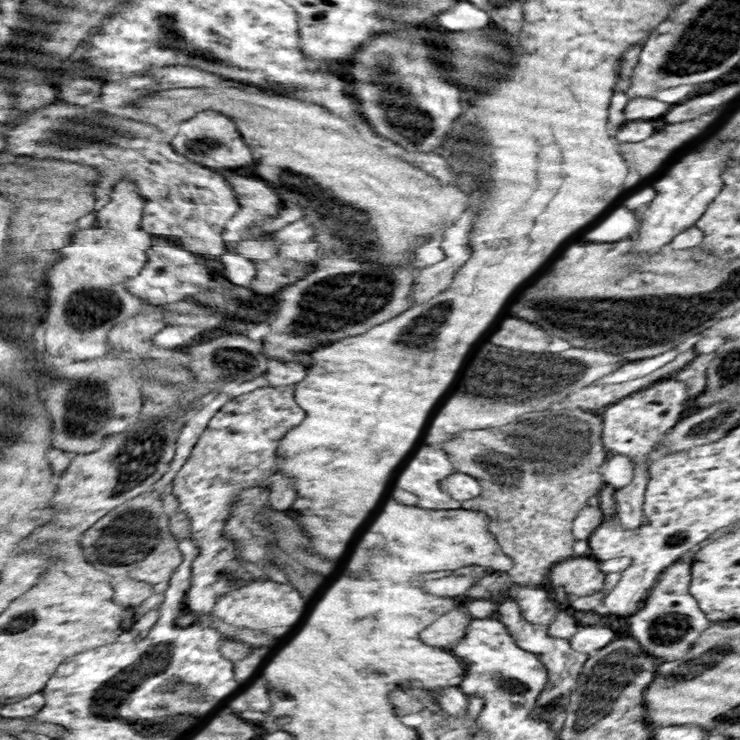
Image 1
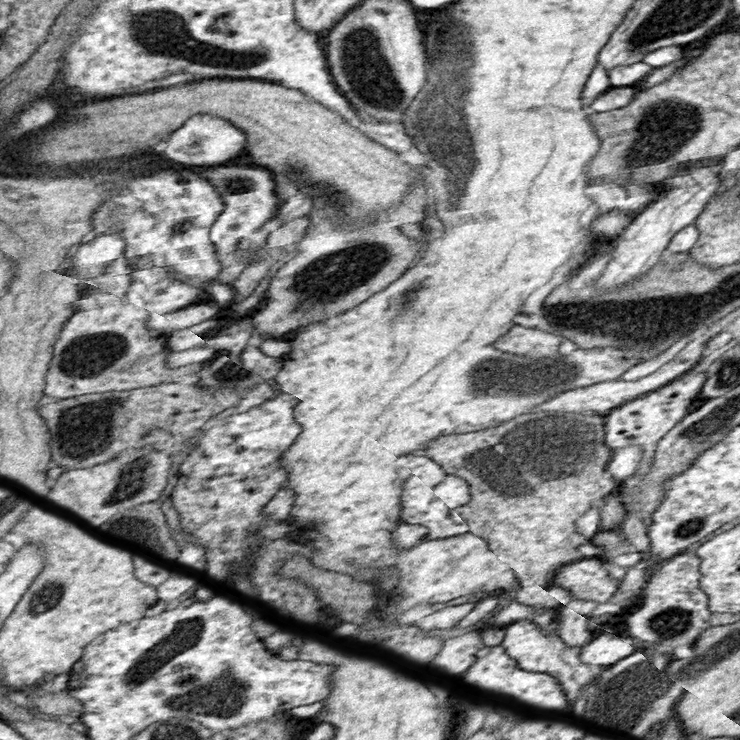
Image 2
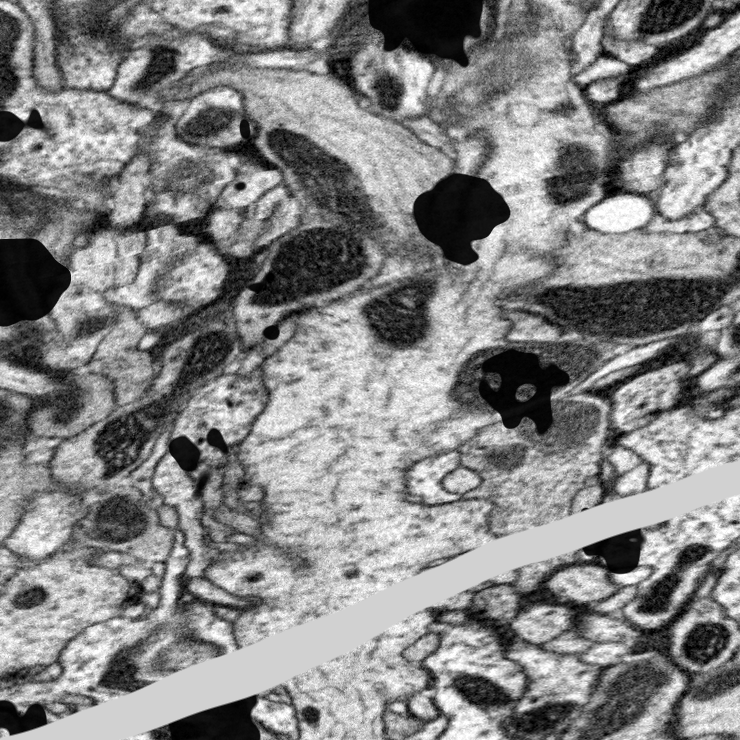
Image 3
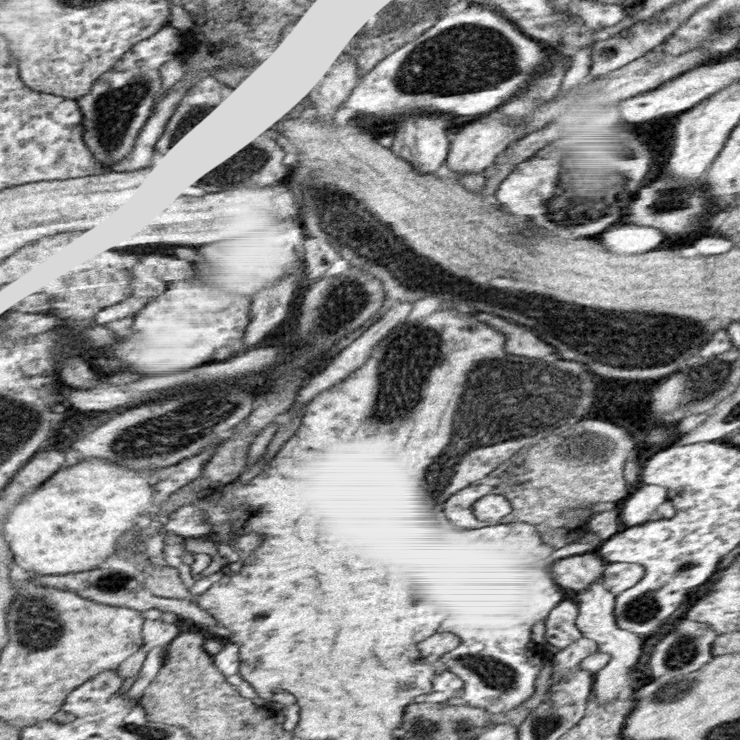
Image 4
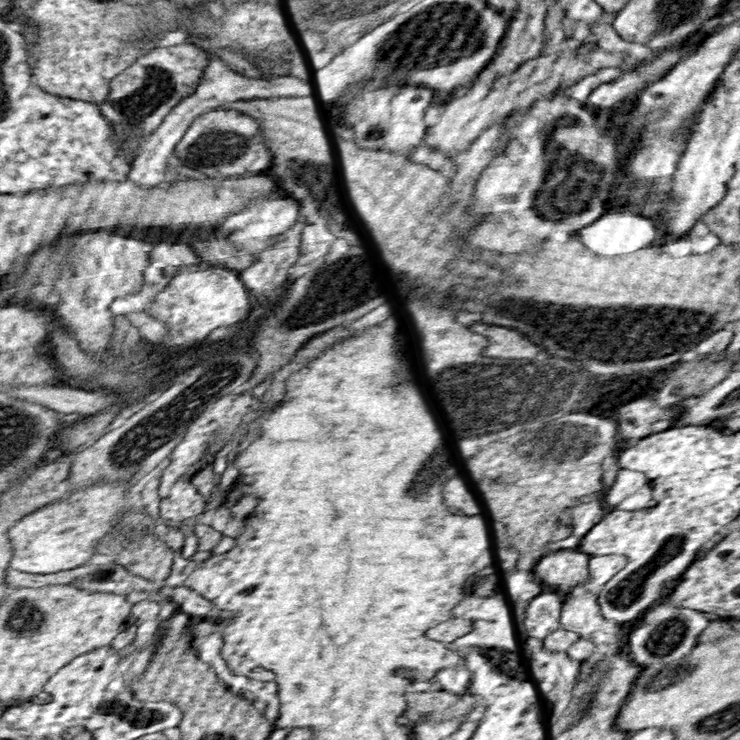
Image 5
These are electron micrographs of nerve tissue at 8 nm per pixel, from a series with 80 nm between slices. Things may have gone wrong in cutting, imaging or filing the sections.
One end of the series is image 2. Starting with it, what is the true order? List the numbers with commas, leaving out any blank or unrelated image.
2, 1, 3, 5, 4

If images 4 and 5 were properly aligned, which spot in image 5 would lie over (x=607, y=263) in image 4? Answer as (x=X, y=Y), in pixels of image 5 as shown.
(x=597, y=260)

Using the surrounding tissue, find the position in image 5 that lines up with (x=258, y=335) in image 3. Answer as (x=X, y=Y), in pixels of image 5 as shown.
(x=281, y=354)

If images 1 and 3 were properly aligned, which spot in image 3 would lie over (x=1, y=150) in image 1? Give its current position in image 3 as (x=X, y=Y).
(x=16, y=152)

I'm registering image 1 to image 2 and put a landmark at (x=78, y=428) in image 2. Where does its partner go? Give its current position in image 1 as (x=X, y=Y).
(x=84, y=403)

